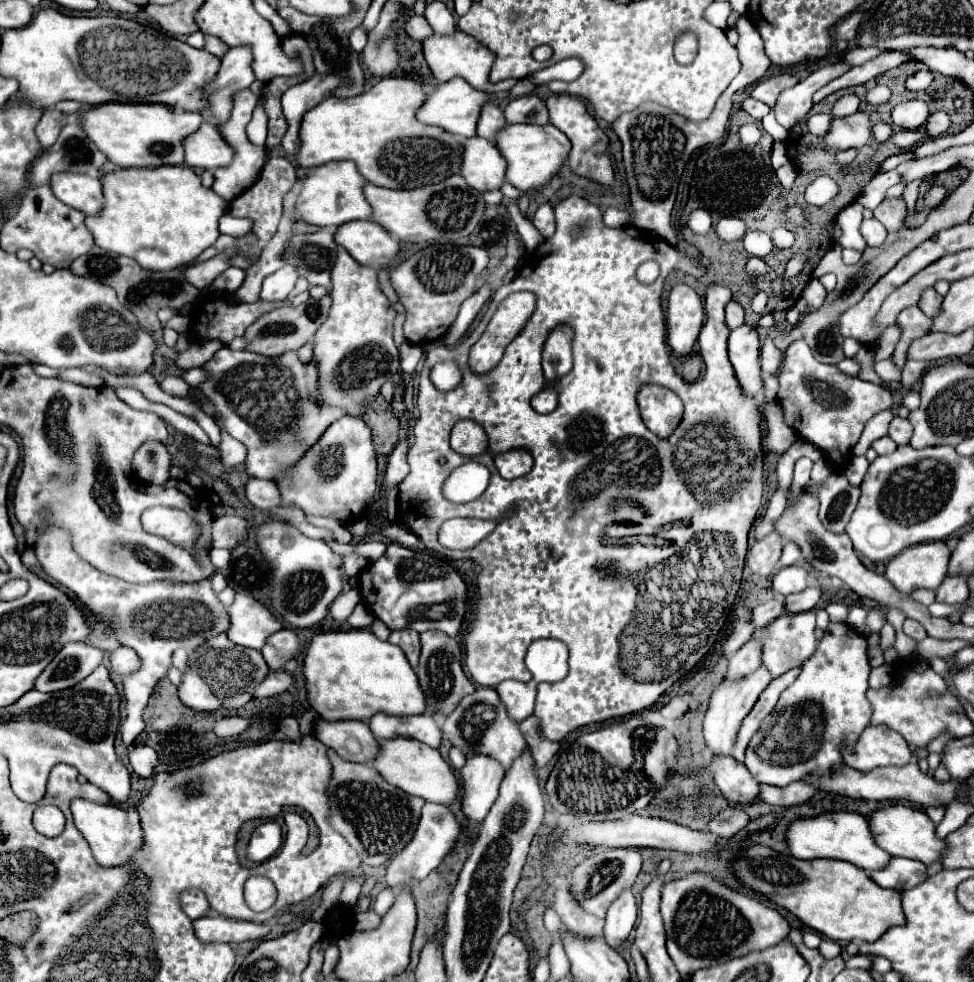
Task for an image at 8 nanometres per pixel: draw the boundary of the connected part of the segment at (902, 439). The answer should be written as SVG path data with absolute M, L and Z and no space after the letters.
M895 416L889 424L889 436L897 442L897 444L909 444L913 434L913 426L909 420L903 420L899 416Z

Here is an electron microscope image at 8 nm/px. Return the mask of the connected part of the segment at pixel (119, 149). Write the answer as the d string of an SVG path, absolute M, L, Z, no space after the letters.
M119 102L89 108L87 112L79 114L79 118L83 118L83 128L85 128L87 136L119 168L137 168L137 166L157 168L157 166L165 166L165 164L183 166L183 162L185 162L183 138L187 138L195 130L199 130L199 126L203 122L203 118L195 112L173 112L171 108L167 108L163 104L119 104Z

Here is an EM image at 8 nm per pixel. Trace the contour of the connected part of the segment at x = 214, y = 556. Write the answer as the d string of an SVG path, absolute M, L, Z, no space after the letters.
M213 548L213 550L211 550L211 560L213 560L215 568L221 570L221 568L225 568L225 566L229 564L229 560L231 560L231 550L225 550L225 548L217 550L217 548Z

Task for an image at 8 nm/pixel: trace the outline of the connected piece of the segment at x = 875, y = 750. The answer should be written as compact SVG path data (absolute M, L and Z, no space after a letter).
M867 726L855 744L855 752L843 756L853 770L869 772L883 766L905 766L913 752L901 734L887 726Z

